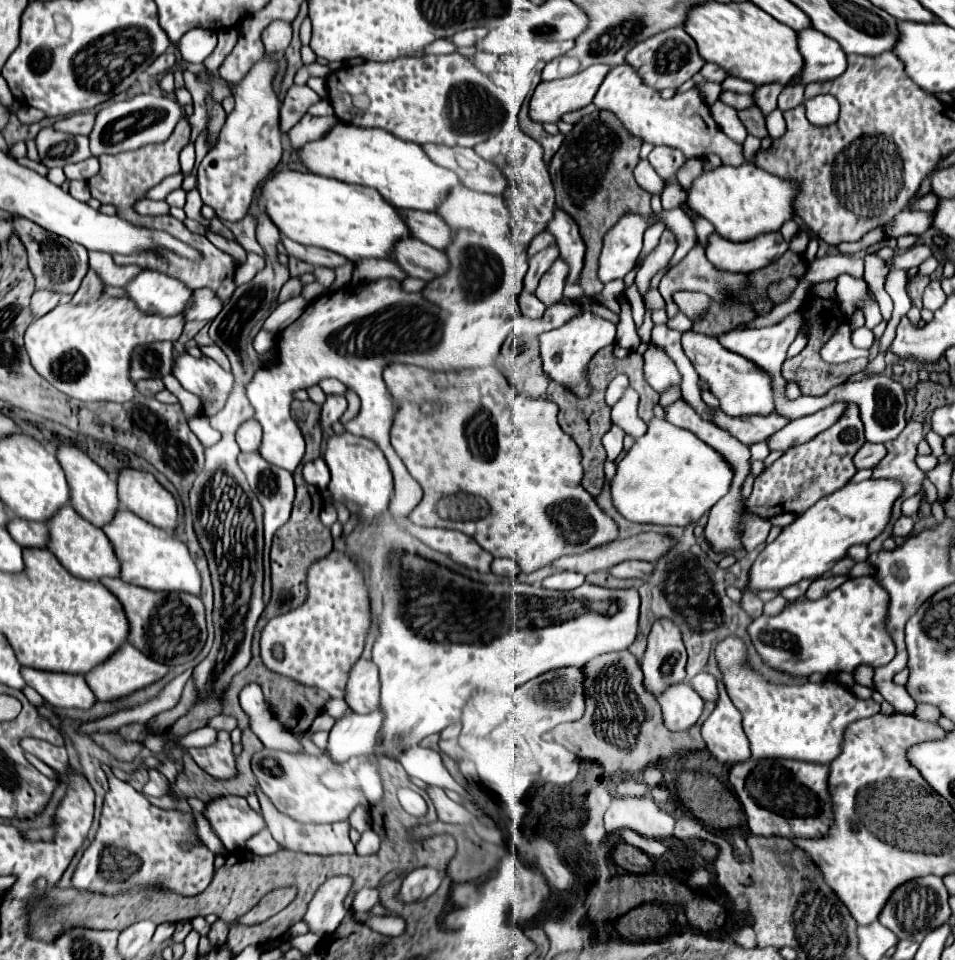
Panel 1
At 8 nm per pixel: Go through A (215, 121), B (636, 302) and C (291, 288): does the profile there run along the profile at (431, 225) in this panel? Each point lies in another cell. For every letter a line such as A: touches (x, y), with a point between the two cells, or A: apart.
A: apart
B: apart
C: apart

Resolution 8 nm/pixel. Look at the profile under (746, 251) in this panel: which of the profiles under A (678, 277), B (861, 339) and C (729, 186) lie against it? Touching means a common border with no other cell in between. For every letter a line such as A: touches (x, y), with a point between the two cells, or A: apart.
A: touches (720, 269)
B: apart
C: touches (747, 240)

